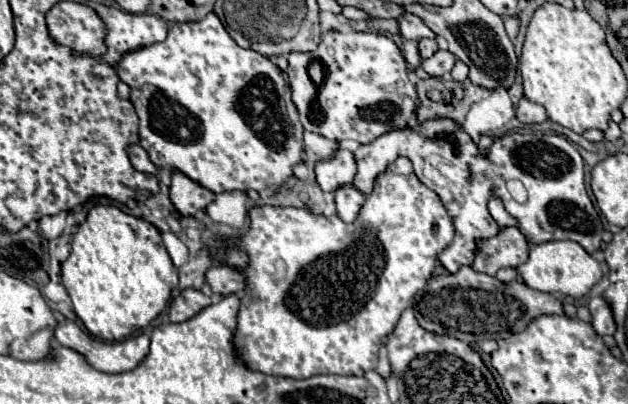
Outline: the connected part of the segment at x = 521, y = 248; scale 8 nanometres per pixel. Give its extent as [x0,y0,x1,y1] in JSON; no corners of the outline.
[473,227,529,275]

